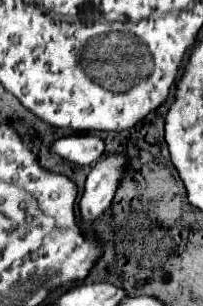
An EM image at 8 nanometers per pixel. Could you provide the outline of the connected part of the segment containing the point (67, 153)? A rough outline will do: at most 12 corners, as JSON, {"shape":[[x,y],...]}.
{"shape":[[69,136],[53,152],[75,164],[93,164],[105,150],[97,136]]}

